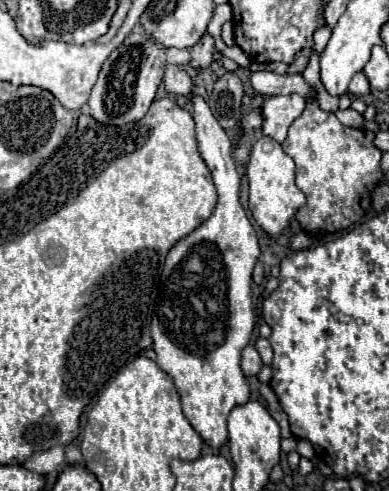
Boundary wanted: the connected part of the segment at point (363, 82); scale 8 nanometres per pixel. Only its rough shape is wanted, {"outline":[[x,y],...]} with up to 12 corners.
{"outline":[[357,72],[349,84],[353,96],[367,96],[371,92],[369,80]]}

